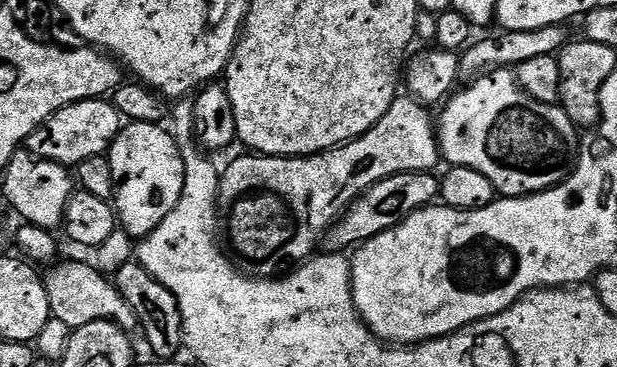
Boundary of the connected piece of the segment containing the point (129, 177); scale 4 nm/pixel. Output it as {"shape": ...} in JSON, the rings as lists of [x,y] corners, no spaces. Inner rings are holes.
{"shape":[[[127,122],[110,144],[108,158],[114,178],[112,206],[117,212],[121,230],[128,232],[135,241],[141,241],[150,235],[152,229],[156,229],[160,221],[164,221],[164,217],[168,217],[168,213],[176,209],[176,201],[180,201],[180,193],[184,193],[184,161],[180,157],[173,134],[164,128],[165,126],[157,123]]]}

